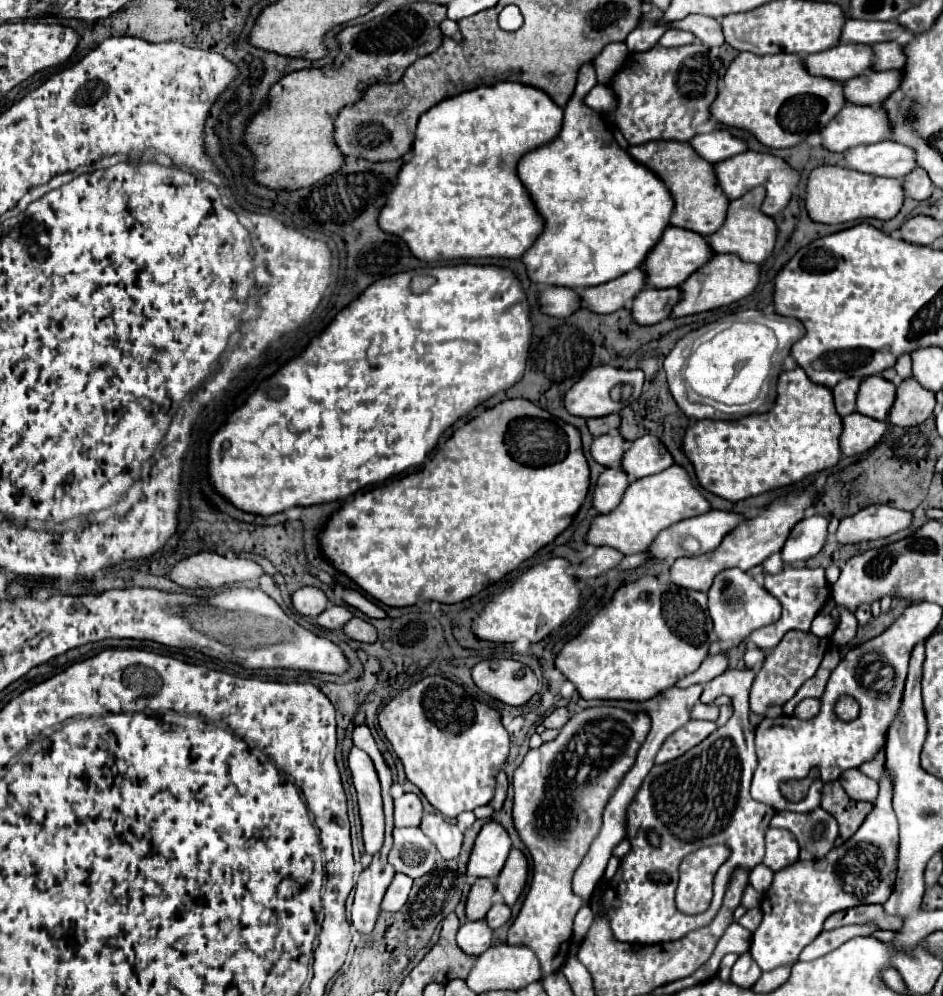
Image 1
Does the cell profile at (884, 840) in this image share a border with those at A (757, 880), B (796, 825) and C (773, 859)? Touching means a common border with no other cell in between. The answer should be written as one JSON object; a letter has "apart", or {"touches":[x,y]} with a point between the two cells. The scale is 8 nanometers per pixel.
{"A":{"touches":[771,883]},"B":{"touches":[817,859]},"C":{"touches":[786,865]}}

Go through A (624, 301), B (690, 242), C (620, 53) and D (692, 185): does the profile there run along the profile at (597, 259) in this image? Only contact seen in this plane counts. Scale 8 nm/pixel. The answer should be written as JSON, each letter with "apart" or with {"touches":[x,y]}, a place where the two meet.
{"A":{"touches":[611,280]},"B":{"touches":[656,245]},"C":{"touches":[594,72]},"D":{"touches":[658,178]}}

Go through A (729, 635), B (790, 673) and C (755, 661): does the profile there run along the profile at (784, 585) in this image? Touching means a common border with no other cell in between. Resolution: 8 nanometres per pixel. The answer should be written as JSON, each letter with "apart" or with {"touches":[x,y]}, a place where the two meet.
{"A":{"touches":[775,620]},"B":{"touches":[786,633]},"C":{"touches":[758,647]}}

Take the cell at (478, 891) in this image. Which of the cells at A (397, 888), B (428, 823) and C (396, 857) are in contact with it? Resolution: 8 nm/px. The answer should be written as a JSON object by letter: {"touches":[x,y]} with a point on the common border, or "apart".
{"A":"apart","B":"apart","C":"apart"}

